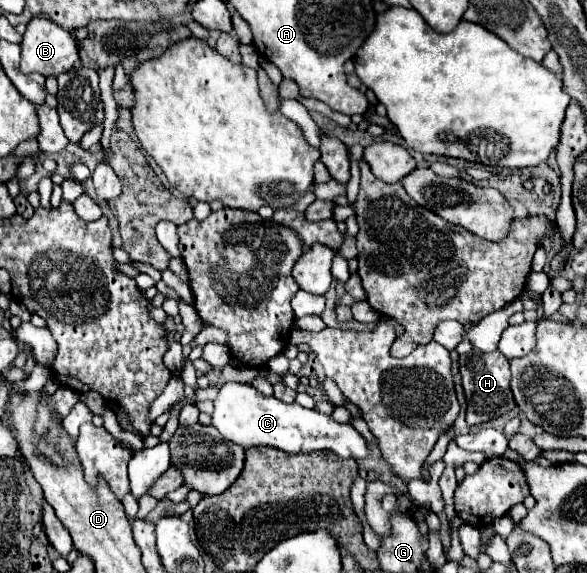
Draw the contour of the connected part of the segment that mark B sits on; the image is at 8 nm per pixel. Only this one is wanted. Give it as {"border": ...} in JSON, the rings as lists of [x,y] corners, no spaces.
{"border":[[[36,16],[28,22],[28,28],[24,32],[22,40],[22,60],[20,60],[20,72],[32,74],[38,72],[42,76],[58,76],[62,72],[68,72],[78,62],[78,44],[70,32],[60,28],[58,24],[46,20],[46,16]]]}

